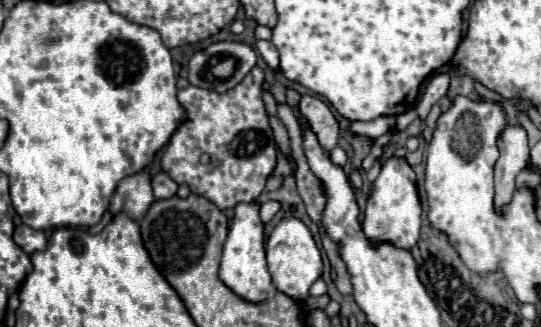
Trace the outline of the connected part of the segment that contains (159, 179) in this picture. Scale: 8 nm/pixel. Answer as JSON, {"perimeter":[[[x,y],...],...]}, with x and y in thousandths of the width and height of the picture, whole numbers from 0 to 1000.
{"perimeter":[[[292,526],[281,544],[281,581],[285,581],[285,606],[318,606],[329,581],[329,563],[307,526]]]}

